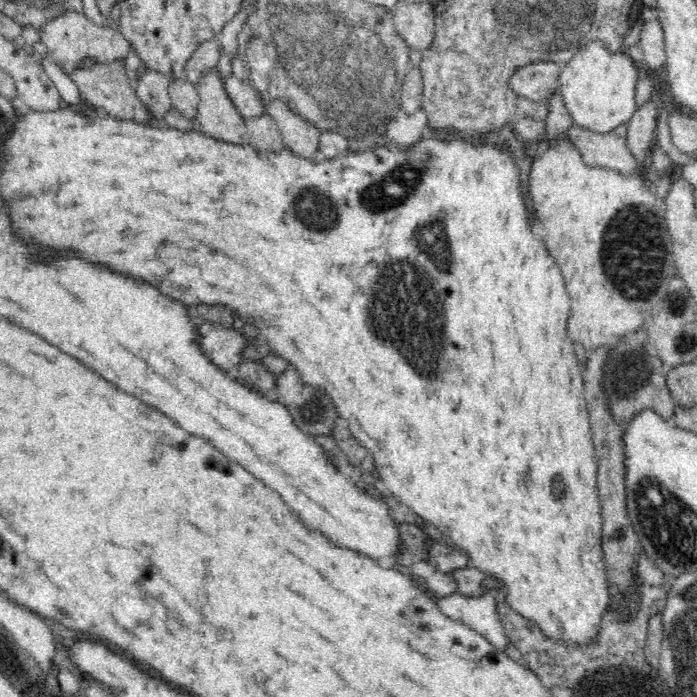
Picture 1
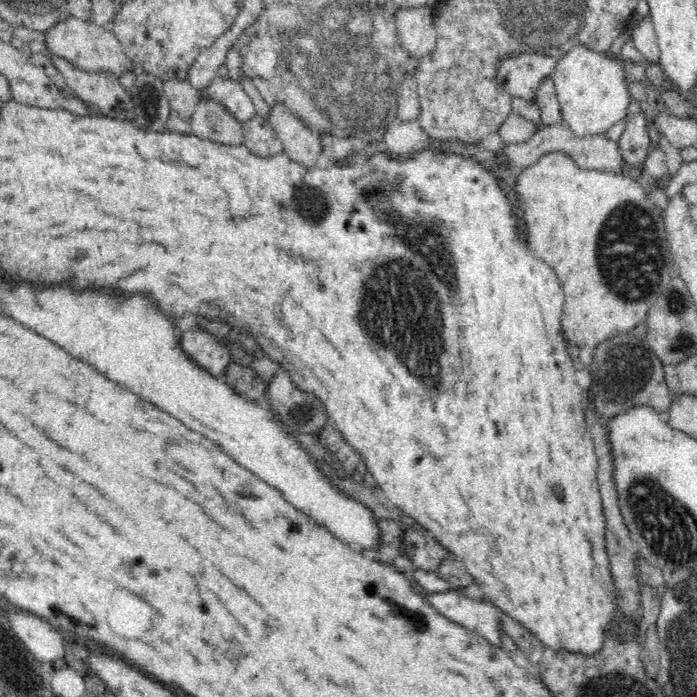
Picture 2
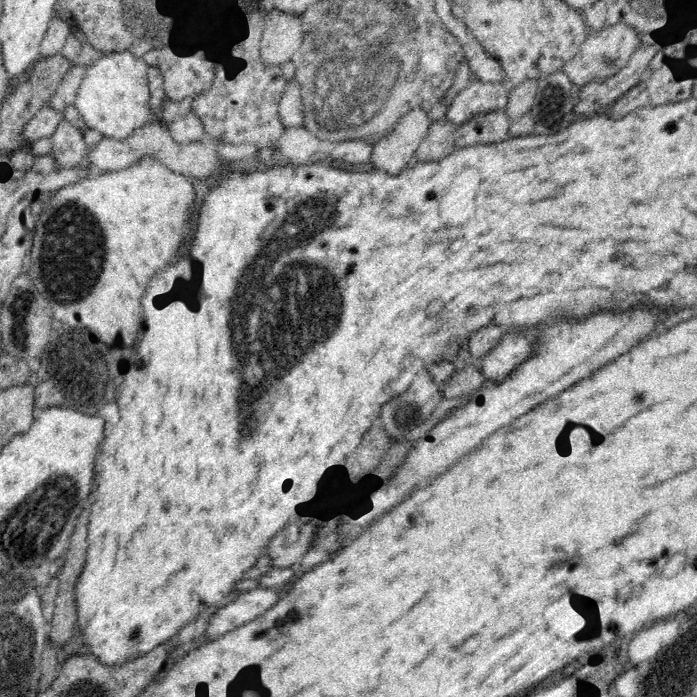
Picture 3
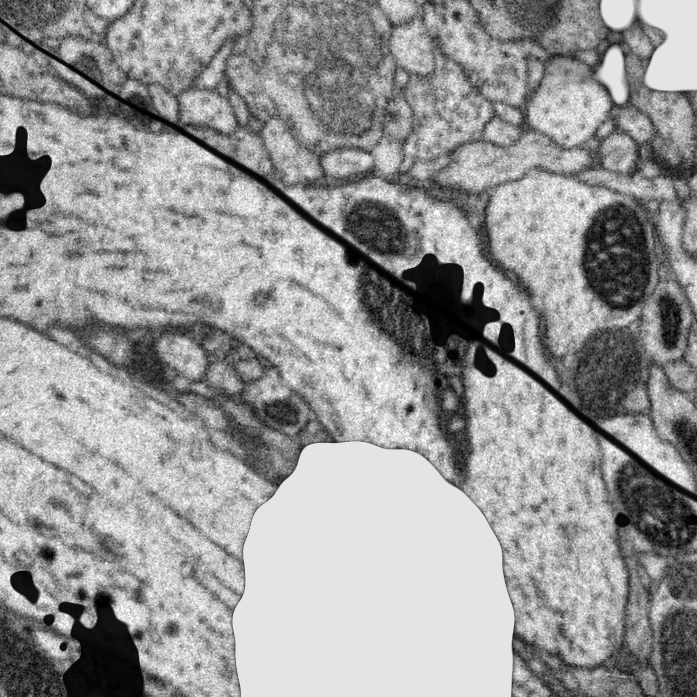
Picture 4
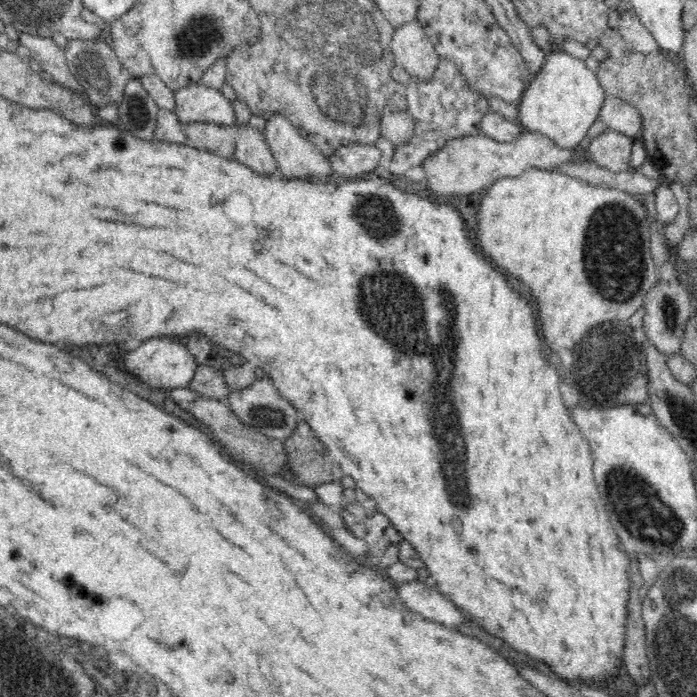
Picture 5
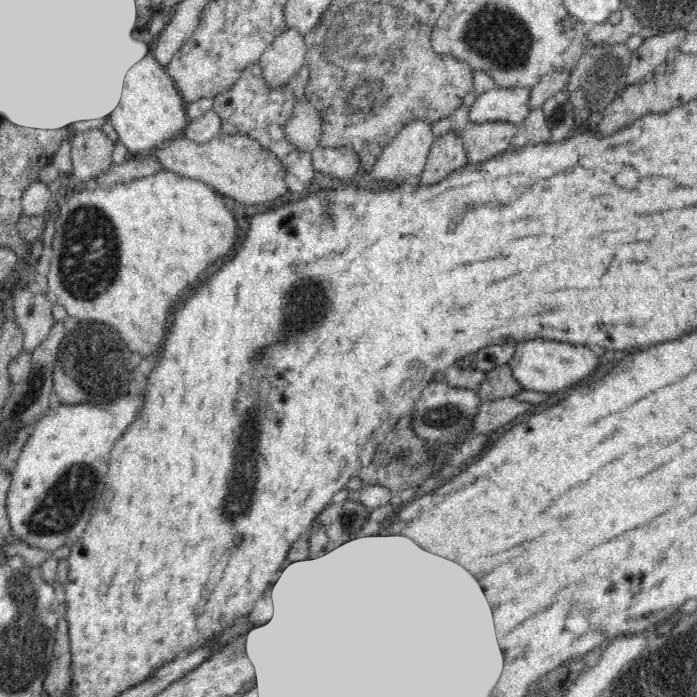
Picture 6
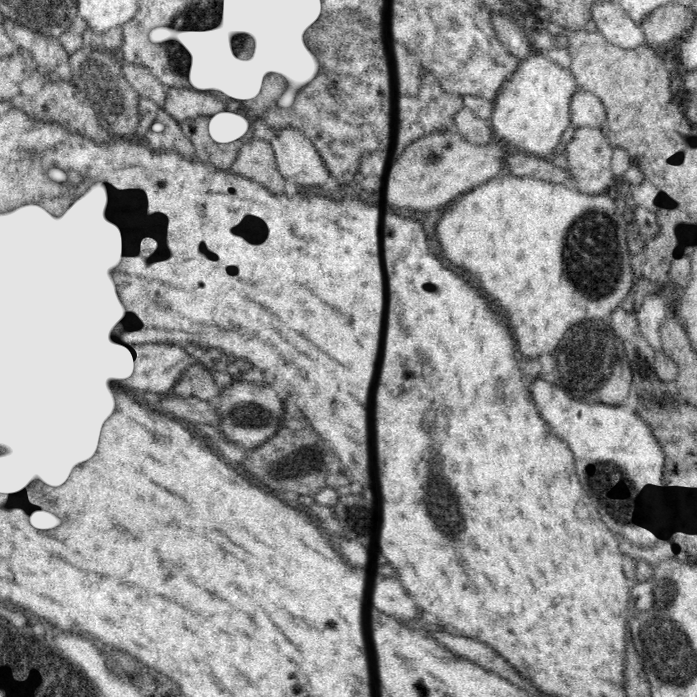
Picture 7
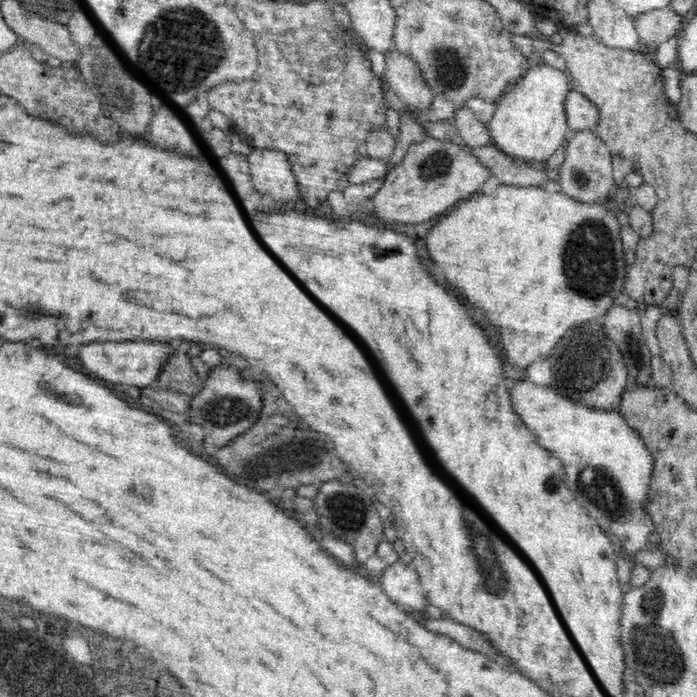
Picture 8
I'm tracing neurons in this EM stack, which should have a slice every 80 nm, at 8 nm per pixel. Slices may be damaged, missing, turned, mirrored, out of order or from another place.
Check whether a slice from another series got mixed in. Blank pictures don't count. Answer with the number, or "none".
none

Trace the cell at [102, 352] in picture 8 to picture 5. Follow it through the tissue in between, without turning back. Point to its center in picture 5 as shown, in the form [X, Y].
[157, 364]

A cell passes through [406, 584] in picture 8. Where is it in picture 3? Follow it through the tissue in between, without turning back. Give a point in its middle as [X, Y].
[251, 604]

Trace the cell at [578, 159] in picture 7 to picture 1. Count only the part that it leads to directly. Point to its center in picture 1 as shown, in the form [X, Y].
[642, 130]

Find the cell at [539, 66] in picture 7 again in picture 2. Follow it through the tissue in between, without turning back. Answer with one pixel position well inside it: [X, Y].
[594, 94]

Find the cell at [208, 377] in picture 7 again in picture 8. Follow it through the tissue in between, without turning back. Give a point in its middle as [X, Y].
[177, 374]

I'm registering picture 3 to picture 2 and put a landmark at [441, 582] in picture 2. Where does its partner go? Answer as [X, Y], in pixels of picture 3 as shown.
[255, 582]

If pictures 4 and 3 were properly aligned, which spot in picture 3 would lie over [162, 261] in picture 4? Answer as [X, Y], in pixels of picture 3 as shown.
[538, 267]

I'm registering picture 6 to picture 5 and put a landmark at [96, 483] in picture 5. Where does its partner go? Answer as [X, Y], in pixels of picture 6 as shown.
[600, 483]

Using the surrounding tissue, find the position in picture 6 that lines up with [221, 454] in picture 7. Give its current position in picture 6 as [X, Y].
[489, 454]

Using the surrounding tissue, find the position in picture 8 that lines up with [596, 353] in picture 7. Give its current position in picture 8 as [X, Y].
[597, 358]

